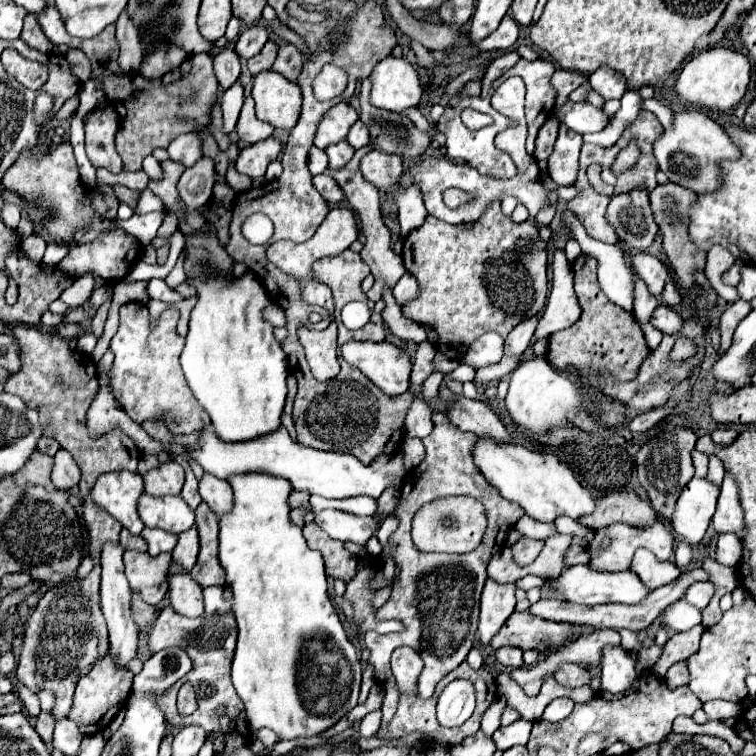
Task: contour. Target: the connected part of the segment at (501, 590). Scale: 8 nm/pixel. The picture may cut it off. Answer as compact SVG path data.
M487 579L481 595L481 617L479 617L479 639L489 645L493 635L503 627L507 617L515 609L515 583L495 583Z

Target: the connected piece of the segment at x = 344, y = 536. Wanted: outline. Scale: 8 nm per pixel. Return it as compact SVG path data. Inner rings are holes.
M323 509L313 515L313 521L327 531L329 537L339 541L353 541L365 547L369 537L377 531L377 521L373 517L357 517L335 509Z

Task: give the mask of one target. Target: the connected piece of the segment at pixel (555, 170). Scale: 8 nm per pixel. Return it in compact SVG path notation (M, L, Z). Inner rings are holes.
M561 123L559 137L555 141L555 151L549 157L549 175L557 185L573 185L575 183L577 169L579 169L581 145L583 145L583 137L575 131L567 129Z

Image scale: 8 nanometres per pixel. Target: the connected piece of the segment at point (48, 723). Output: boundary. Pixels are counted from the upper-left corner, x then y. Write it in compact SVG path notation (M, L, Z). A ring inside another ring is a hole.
M41 713L41 715L37 717L35 731L41 735L41 739L43 739L43 743L45 743L45 745L49 745L49 743L51 743L53 725L55 725L55 721L53 721L53 717L51 717L51 715L47 715L47 713Z

